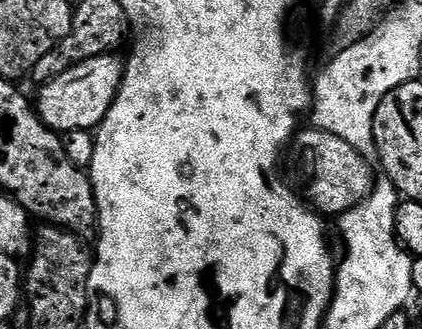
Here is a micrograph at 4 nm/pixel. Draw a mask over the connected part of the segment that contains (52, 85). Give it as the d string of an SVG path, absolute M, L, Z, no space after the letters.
M114 53L97 55L61 71L55 79L45 80L36 98L36 110L44 125L59 133L94 131L98 128L108 109L112 109L126 72L125 62L118 57Z

